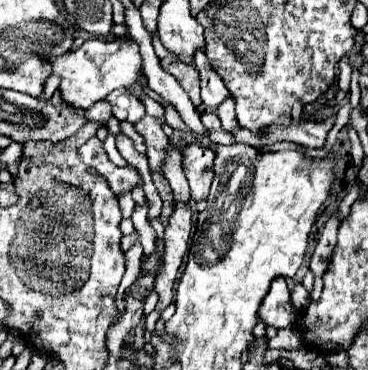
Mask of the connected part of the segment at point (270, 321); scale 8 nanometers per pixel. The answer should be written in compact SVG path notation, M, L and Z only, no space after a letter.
M275 279L269 287L267 297L261 301L259 305L259 319L267 325L267 327L275 327L275 329L283 329L295 323L295 311L291 305L291 297L289 297L289 289L285 279Z

